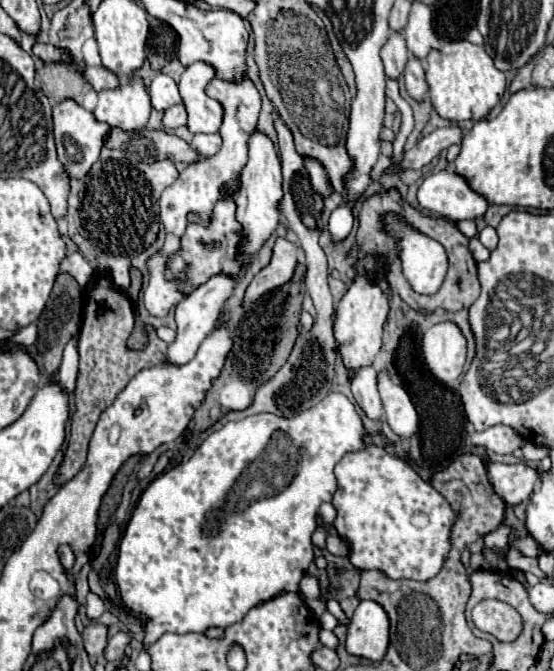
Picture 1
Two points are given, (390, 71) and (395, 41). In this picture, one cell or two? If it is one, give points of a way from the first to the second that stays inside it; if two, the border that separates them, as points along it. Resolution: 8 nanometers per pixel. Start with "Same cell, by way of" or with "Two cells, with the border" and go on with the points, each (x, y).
Same cell, by way of (388, 62)

